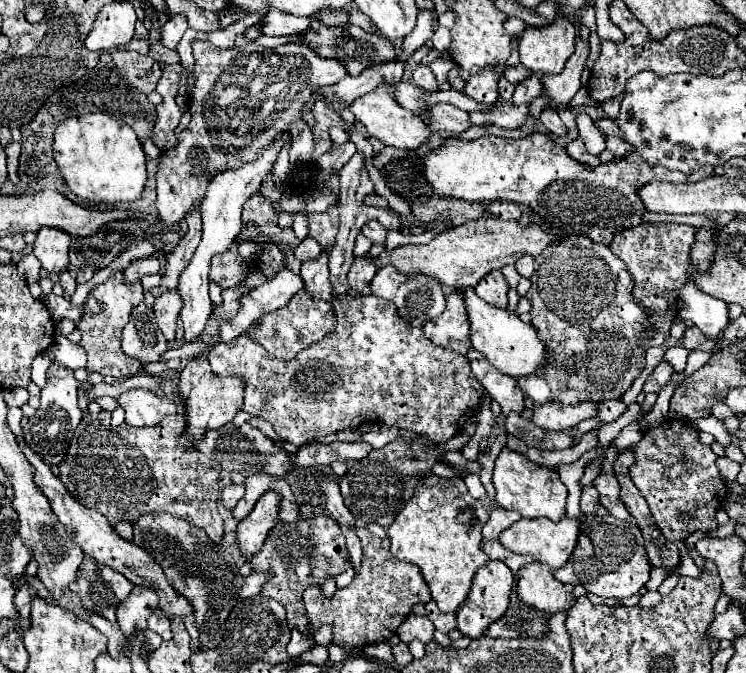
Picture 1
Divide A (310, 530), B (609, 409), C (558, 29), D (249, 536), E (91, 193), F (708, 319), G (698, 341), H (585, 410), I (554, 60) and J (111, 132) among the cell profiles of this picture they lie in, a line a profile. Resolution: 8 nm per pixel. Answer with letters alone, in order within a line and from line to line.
A
B
C I
D
E J
F
G
H

